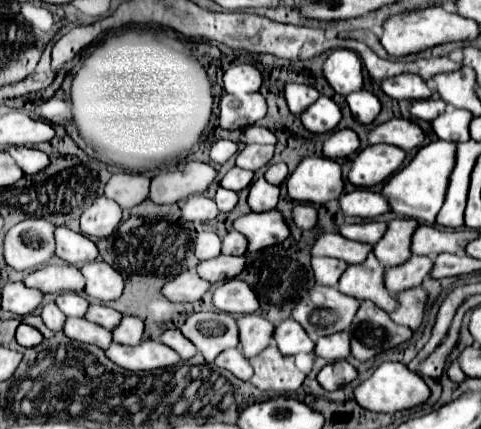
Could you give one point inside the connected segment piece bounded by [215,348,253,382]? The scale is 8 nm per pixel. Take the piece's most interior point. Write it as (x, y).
(232, 360)

